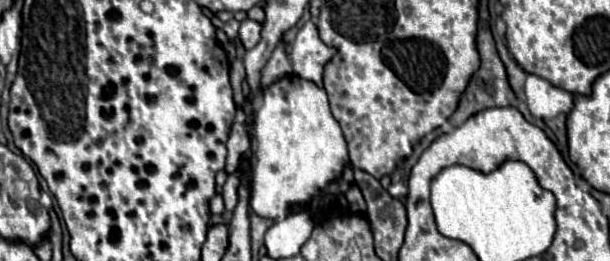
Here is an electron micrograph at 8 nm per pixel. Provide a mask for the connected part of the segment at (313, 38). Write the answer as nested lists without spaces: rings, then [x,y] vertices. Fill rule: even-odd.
[[[312,21],[304,23],[304,27],[298,31],[298,35],[292,43],[292,53],[290,53],[294,75],[322,87],[324,65],[336,55],[336,51],[338,49],[328,47],[320,39],[318,27]]]

